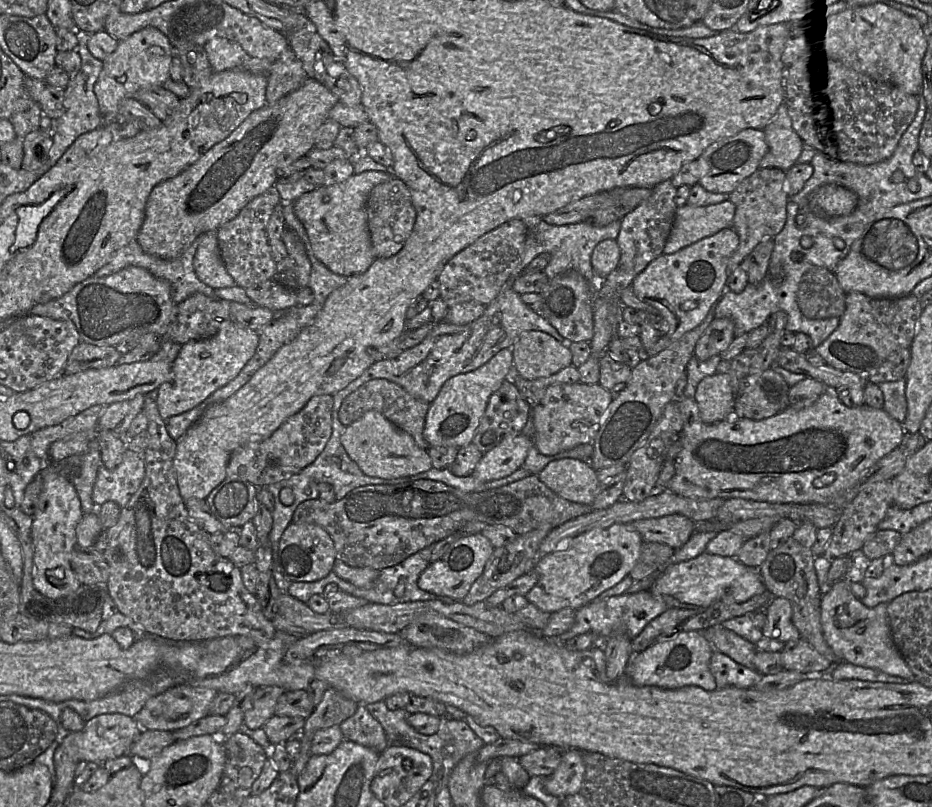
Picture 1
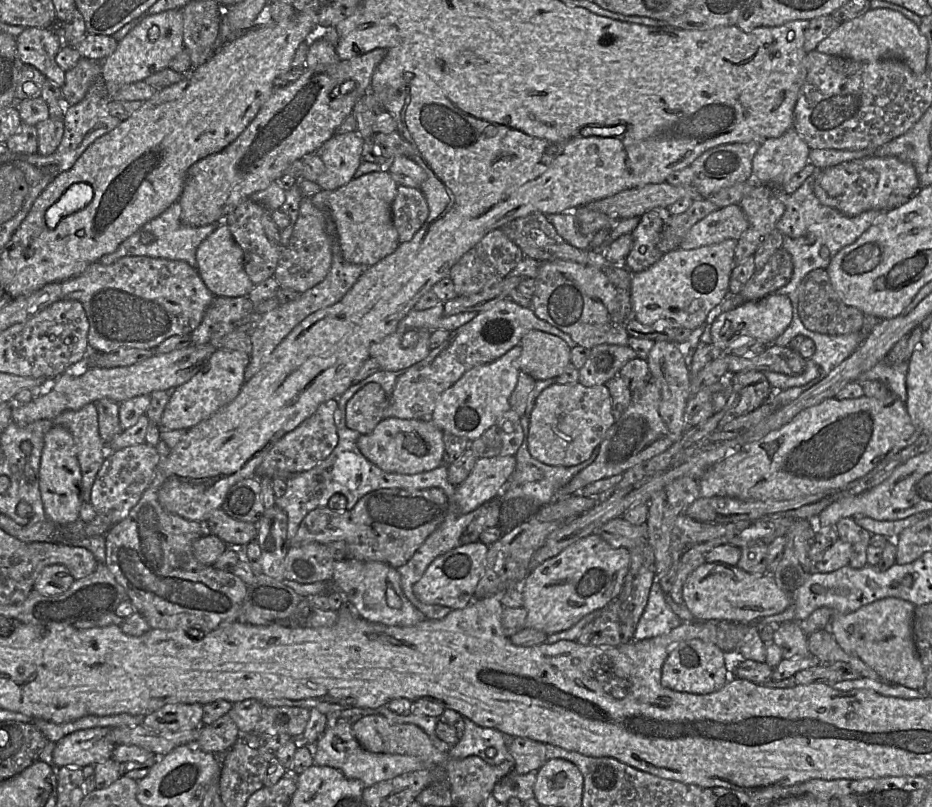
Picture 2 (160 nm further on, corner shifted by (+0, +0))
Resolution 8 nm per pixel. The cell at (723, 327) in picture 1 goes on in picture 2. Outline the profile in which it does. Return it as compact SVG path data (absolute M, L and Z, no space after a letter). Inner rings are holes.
M771 294L757 301L746 301L734 308L717 310L711 324L712 345L721 353L743 345L750 339L757 340L765 345L774 343L788 327L792 319L792 304L786 295Z

